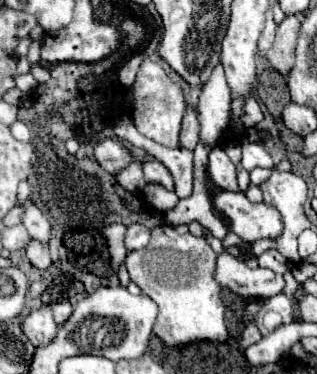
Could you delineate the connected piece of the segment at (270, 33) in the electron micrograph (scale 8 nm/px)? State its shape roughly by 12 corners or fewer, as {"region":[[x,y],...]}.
{"region":[[274,21],[266,23],[260,35],[258,51],[268,53],[274,41]]}

